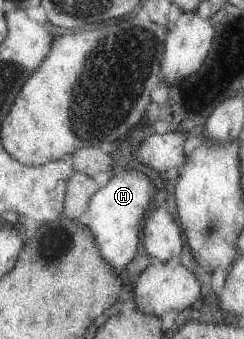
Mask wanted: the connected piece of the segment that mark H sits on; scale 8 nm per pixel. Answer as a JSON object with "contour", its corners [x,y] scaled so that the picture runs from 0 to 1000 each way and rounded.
{"contour":[[[553,501],[496,504],[451,519],[422,552],[398,555],[398,563],[373,578],[348,622],[324,640],[311,640],[307,652],[336,658],[377,687],[406,752],[434,770],[434,779],[467,794],[471,805],[504,799],[545,752],[553,752],[561,723],[570,723],[561,693],[574,693],[578,646],[602,631],[611,619],[602,611],[611,611],[611,593],[623,587],[635,587],[635,555],[594,513]]]}

